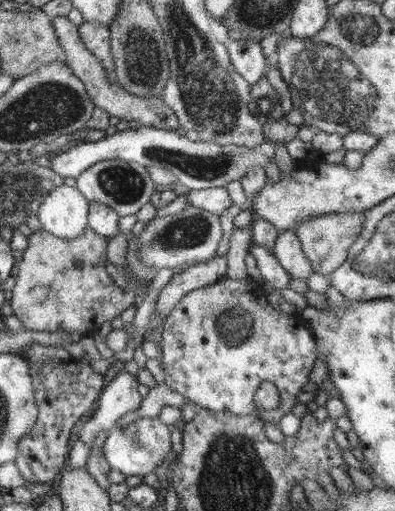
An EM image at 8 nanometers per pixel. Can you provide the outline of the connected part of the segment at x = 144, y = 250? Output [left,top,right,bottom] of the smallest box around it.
[139,206,223,269]

